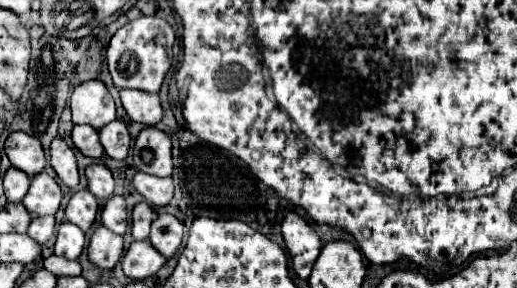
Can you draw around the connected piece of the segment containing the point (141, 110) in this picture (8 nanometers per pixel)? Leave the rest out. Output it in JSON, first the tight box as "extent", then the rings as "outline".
{"extent":[120,90,162,126],"outline":[[[120,90],[122,106],[128,112],[130,120],[140,122],[144,126],[154,126],[162,118],[162,104],[158,94],[142,92],[142,90]]]}

